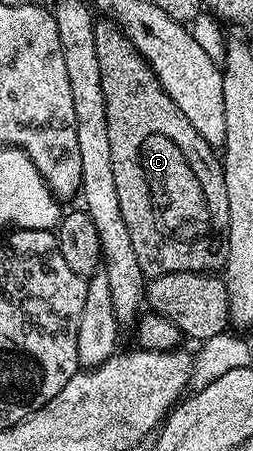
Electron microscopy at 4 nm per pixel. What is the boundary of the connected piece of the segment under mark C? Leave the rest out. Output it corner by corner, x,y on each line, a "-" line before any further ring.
98,19
94,22
94,39
96,41
96,59
100,67
100,79
104,95
104,107
108,123
108,143
112,145
112,179
116,179
116,195
120,199
120,215
128,227
128,236
132,239
132,251
136,251
136,263
140,263
143,274
153,279
169,273
204,273
218,271
223,268
226,256
226,230
230,227
228,215
228,191
224,187
224,175
222,174
222,162
215,146
202,138
200,131
188,123
184,111
172,103
172,99
162,90
158,77
150,68
149,62
138,53
134,42
115,27
109,20

